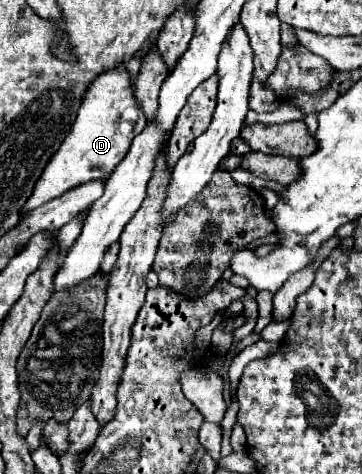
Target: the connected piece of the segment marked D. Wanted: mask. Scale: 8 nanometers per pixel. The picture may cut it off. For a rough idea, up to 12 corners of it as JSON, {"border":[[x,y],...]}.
{"border":[[124,66],[92,82],[22,216],[106,180],[146,128]]}

